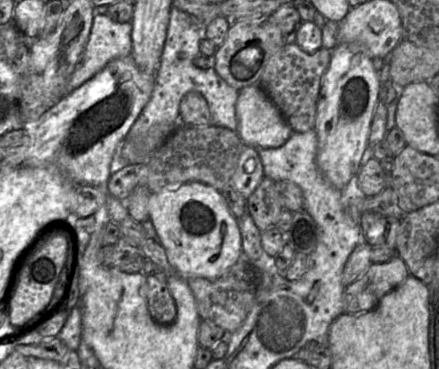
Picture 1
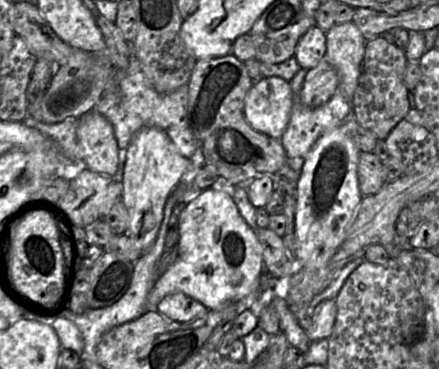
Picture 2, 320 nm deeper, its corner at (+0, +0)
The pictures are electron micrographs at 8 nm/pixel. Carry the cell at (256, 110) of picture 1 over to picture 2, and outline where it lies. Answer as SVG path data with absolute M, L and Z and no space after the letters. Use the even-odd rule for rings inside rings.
M277 76L254 82L244 99L244 117L254 130L280 139L292 110L290 82Z

